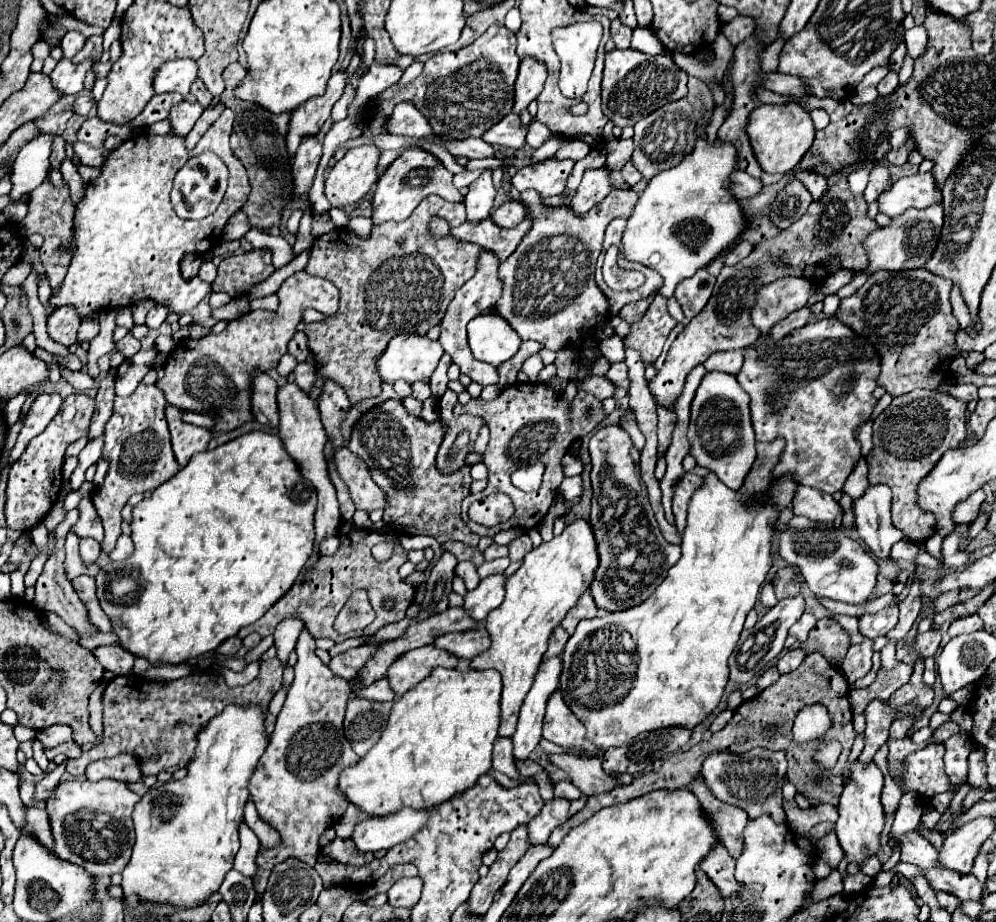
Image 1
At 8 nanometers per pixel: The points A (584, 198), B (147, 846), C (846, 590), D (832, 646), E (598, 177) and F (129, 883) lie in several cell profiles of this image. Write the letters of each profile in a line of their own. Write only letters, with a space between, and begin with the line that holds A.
A E
B F
C
D

